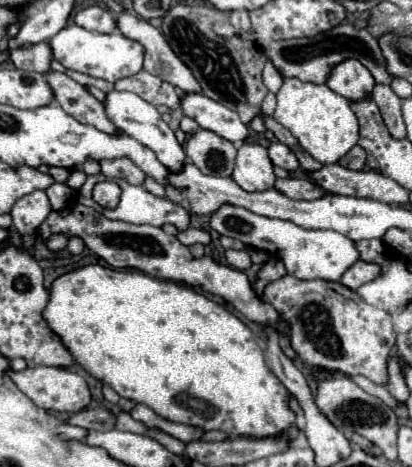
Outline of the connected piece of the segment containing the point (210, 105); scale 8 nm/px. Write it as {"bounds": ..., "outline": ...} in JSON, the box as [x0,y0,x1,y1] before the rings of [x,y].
{"bounds":[182,94,248,144],"outline":[[[204,94],[182,96],[182,110],[186,116],[194,118],[200,128],[208,128],[232,144],[242,144],[248,138],[248,126],[240,120],[240,116]]]}

